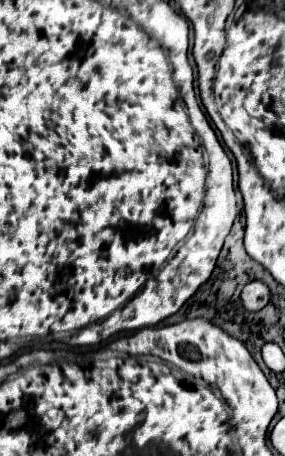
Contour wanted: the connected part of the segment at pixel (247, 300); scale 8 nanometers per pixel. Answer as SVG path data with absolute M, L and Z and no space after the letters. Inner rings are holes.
M249 282L241 292L241 300L247 310L259 312L269 302L269 288L261 282Z

